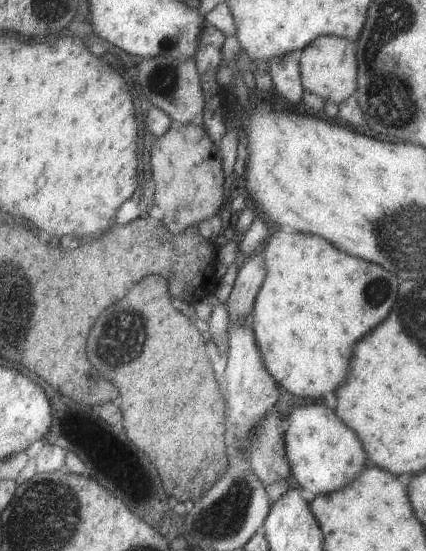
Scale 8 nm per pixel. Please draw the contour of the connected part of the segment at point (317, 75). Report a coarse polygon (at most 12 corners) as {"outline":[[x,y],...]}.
{"outline":[[321,35],[297,52],[304,90],[356,92],[355,44]]}

